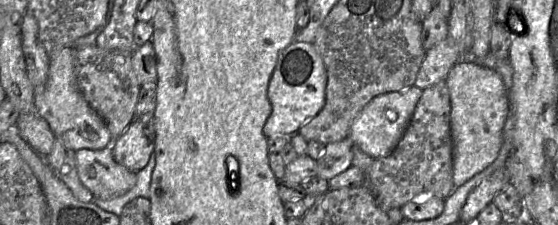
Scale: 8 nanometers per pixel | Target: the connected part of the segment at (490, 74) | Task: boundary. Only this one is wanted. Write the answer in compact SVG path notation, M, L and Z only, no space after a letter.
M474 59L457 62L449 72L446 83L451 99L453 183L457 188L496 159L509 111L509 93L503 79L494 69Z

